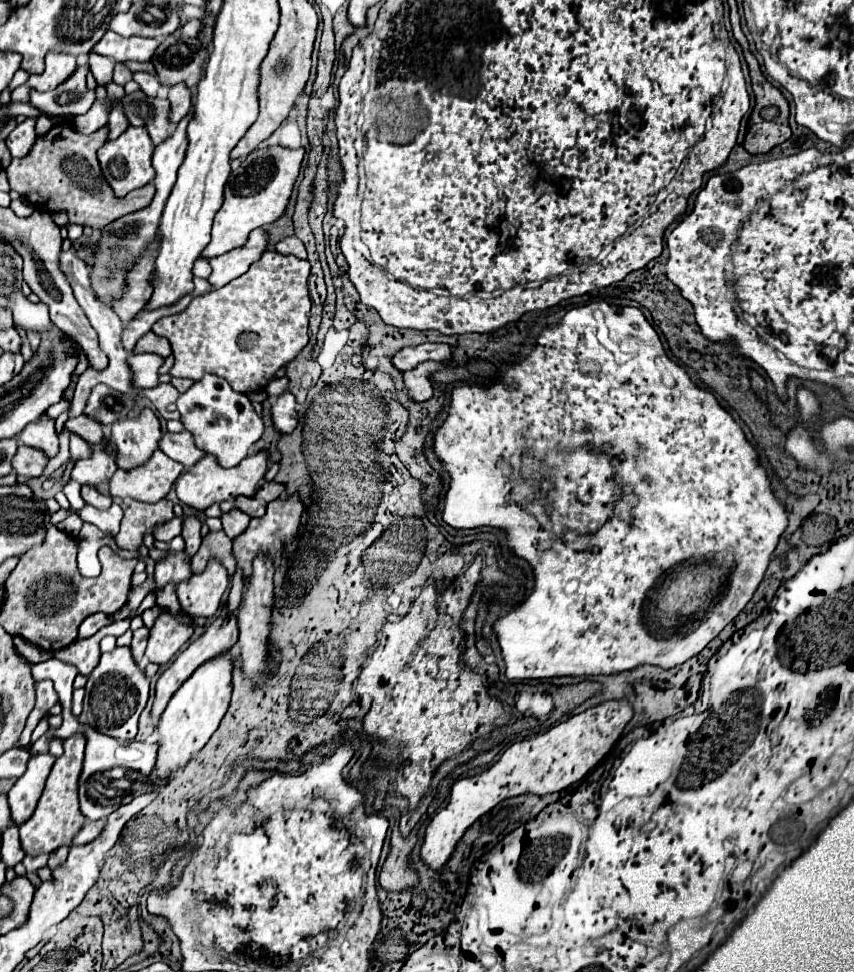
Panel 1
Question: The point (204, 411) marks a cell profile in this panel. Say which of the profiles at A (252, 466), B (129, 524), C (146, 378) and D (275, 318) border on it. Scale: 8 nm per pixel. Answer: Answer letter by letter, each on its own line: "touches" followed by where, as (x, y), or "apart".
A: touches (224, 466)
B: apart
C: apart
D: touches (221, 378)

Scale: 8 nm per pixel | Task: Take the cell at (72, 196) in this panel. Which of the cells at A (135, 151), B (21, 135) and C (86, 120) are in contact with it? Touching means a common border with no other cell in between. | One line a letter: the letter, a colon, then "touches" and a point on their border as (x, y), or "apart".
A: touches (107, 181)
B: touches (28, 150)
C: touches (82, 132)

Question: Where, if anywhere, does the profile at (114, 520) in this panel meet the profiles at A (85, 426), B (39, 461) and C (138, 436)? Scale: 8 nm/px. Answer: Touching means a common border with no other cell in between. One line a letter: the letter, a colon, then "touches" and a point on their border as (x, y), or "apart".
A: apart
B: apart
C: apart

